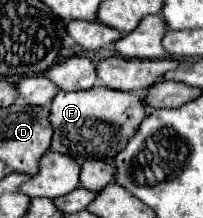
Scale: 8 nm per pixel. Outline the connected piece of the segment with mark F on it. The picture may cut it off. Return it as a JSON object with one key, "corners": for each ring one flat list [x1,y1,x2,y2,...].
{"corners":[[105,86,77,92,57,92,49,110,49,122,55,134,53,150,81,162,93,158,111,162,113,154,125,146,129,134,137,130,137,122,141,122,145,114,143,98,133,92,117,92]]}

